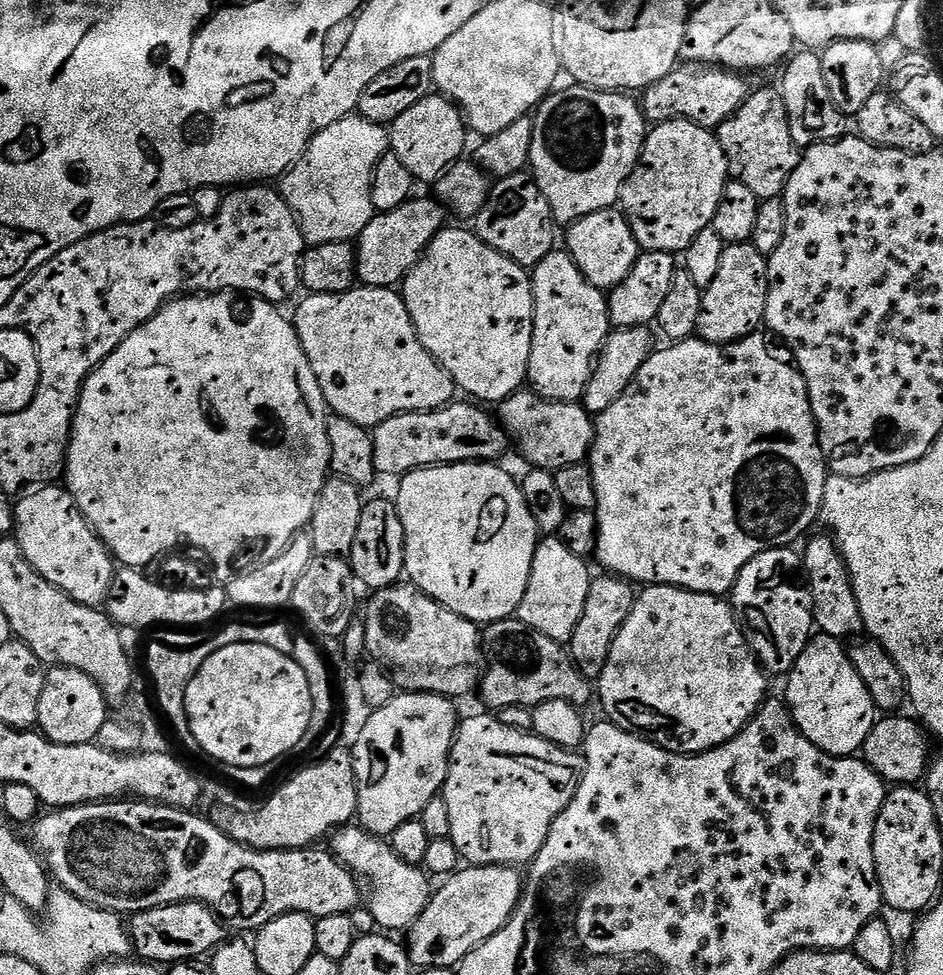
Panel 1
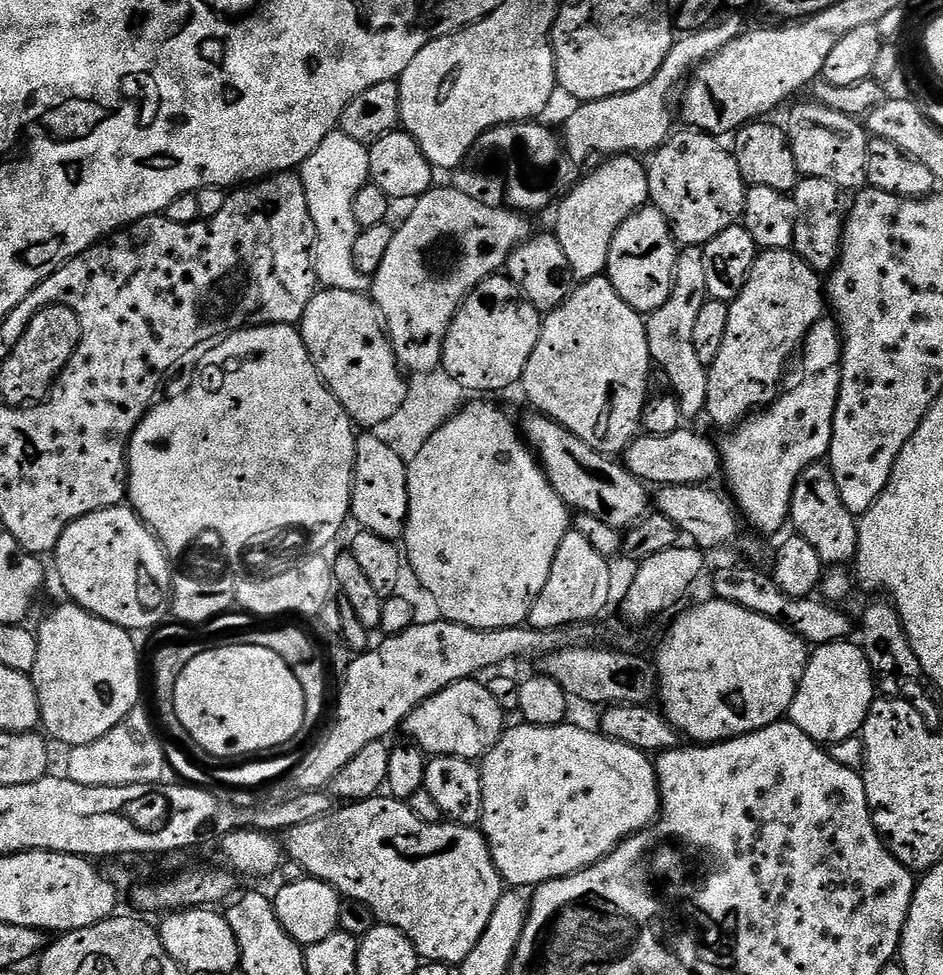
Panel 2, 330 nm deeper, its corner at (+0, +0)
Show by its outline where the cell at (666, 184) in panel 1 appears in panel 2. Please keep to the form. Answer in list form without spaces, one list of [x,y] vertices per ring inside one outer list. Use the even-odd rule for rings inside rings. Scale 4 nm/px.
[[[699,130],[673,131],[672,135],[651,153],[647,161],[648,199],[672,226],[672,235],[680,246],[703,246],[726,226],[737,223],[744,214],[746,185],[738,170],[738,162],[731,151],[719,144],[715,135]]]

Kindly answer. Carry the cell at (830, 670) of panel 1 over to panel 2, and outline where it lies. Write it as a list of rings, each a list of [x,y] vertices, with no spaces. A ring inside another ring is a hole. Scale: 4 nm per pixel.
[[[856,642],[821,644],[809,655],[787,719],[821,746],[831,746],[857,735],[872,701],[877,699],[877,681],[863,648]]]

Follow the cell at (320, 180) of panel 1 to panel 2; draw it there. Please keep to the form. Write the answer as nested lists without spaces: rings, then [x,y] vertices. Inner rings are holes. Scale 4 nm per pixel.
[[[339,130],[329,132],[328,137],[304,159],[298,169],[316,231],[312,261],[316,267],[316,279],[324,288],[363,293],[369,291],[369,277],[363,276],[358,266],[354,266],[354,238],[358,238],[361,229],[358,222],[354,222],[354,198],[358,190],[369,183],[369,170],[368,148]]]

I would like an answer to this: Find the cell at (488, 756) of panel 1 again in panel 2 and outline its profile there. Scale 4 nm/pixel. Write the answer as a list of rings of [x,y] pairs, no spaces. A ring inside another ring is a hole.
[[[523,722],[517,724],[517,728],[505,727],[500,740],[489,752],[484,753],[482,763],[479,765],[482,782],[482,808],[478,827],[484,833],[484,841],[488,843],[494,866],[500,872],[500,878],[505,885],[516,890],[528,890],[548,880],[561,880],[563,876],[572,876],[575,872],[581,872],[596,864],[609,852],[614,851],[620,841],[647,828],[659,816],[660,784],[656,780],[656,765],[649,753],[638,750],[634,746],[626,746],[617,740],[611,740],[599,730],[591,732],[588,728],[575,728],[572,722],[555,724],[552,728],[539,728]]]

